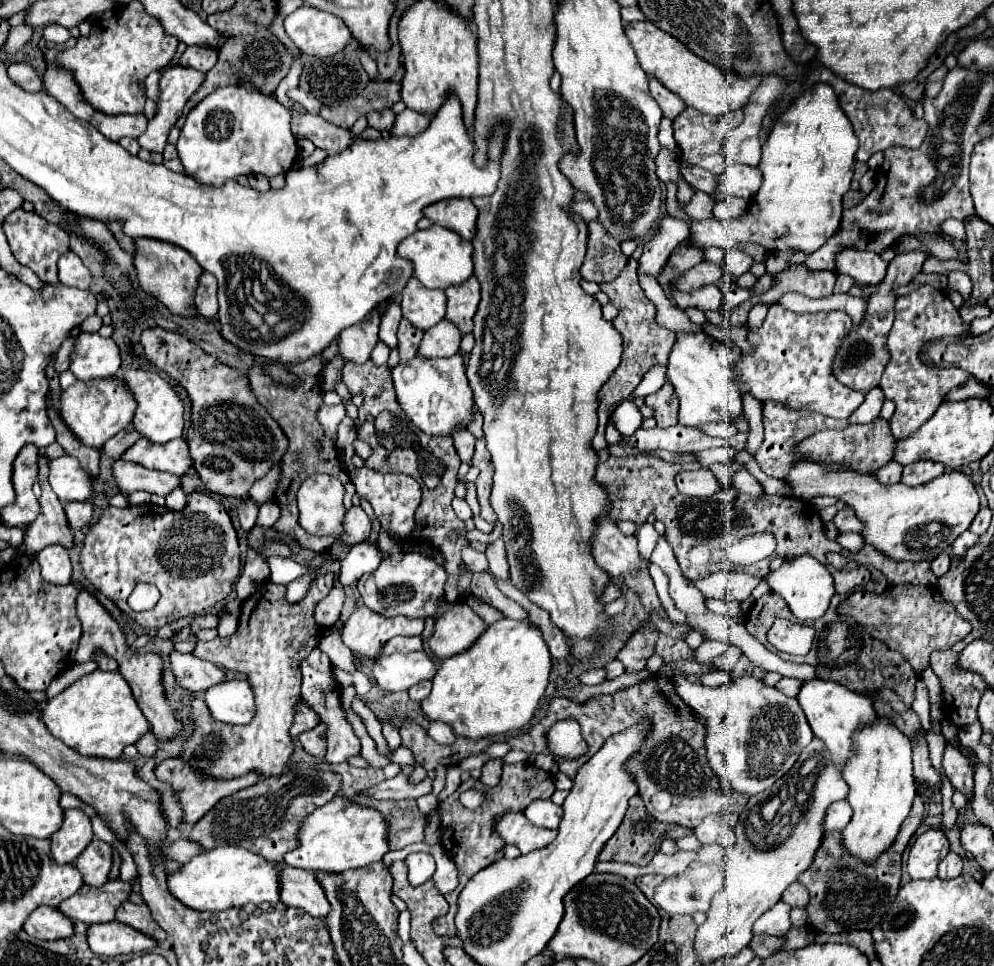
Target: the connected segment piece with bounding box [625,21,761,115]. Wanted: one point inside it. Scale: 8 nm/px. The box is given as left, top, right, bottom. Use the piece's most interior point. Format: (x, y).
(700, 85)

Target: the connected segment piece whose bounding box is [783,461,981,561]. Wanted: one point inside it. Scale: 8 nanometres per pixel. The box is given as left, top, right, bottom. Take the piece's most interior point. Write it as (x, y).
(913, 523)

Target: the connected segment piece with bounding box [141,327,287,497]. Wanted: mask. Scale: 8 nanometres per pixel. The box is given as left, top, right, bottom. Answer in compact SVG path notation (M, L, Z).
M161 327L145 329L141 333L141 343L147 359L157 369L183 383L191 397L193 411L187 443L193 469L199 473L203 485L225 497L247 497L253 481L261 479L273 463L281 461L287 449L285 433L257 403L247 375L205 353L183 335Z

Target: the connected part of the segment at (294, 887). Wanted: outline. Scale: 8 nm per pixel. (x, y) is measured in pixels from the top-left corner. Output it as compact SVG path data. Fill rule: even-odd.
M285 867L281 875L281 901L313 917L325 917L329 913L329 901L313 871Z

